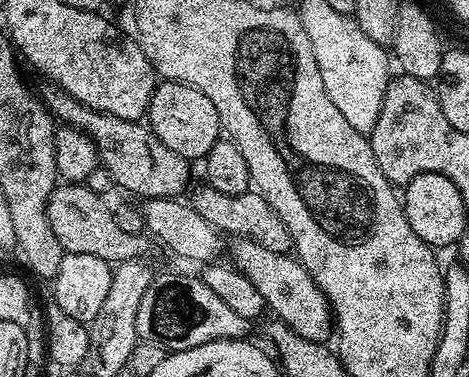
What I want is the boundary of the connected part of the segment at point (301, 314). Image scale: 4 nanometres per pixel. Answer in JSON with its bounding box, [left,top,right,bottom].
[230,238,334,343]

